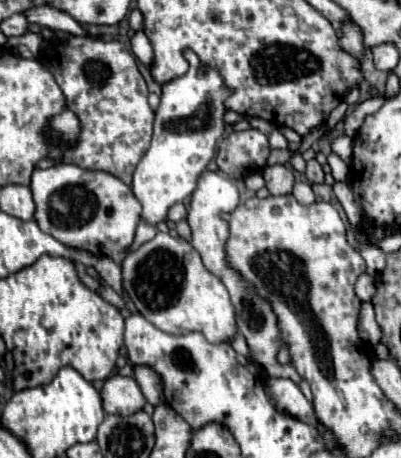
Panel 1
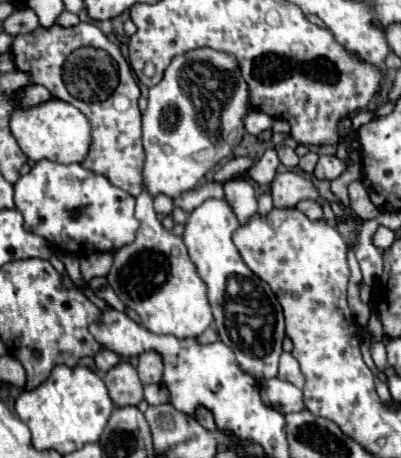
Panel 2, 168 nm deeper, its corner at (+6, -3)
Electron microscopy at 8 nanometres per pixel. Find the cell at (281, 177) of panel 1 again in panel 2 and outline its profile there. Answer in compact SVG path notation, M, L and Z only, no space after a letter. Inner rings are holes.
M290 170L276 174L270 188L272 188L274 208L296 208L296 204L300 200L318 200L320 198L316 186L308 178L296 174L296 172L290 172Z

